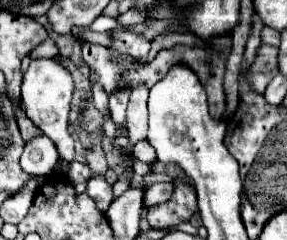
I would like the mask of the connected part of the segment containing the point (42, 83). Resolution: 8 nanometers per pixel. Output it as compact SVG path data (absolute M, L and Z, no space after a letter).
M33 59L29 63L29 69L23 75L23 85L21 85L21 99L23 99L23 109L27 117L55 143L59 157L67 157L69 163L75 161L75 145L67 129L73 87L75 83L71 73L55 59Z

